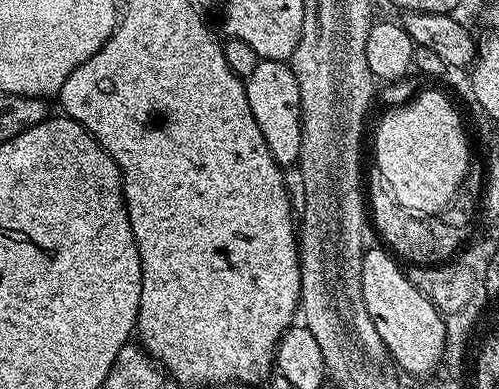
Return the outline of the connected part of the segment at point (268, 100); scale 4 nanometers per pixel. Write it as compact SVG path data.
M264 59L257 65L255 72L251 72L251 76L244 79L244 84L247 104L251 104L251 116L255 116L255 124L259 124L259 132L263 132L267 148L271 148L271 156L282 168L294 165L301 156L303 132L299 80L295 80L292 65L288 61Z

